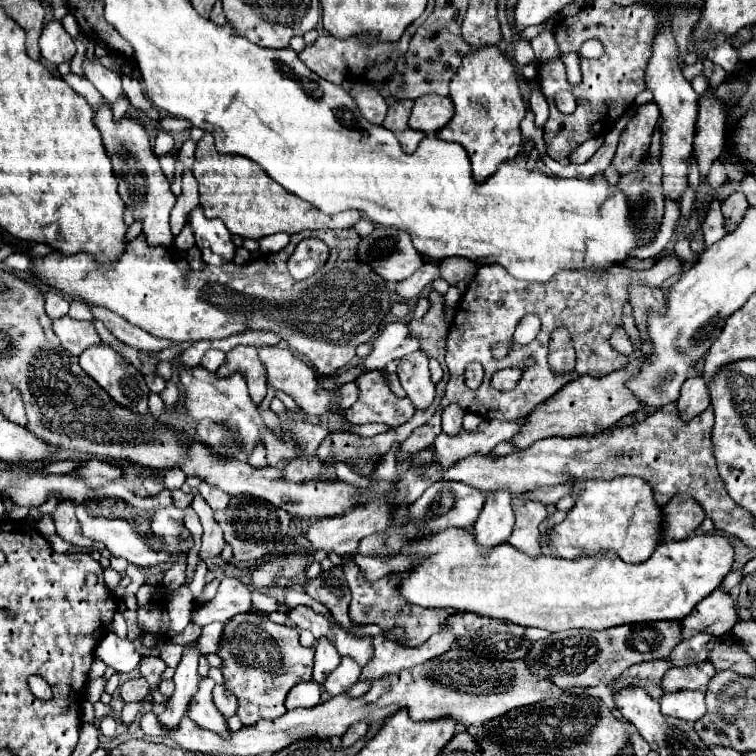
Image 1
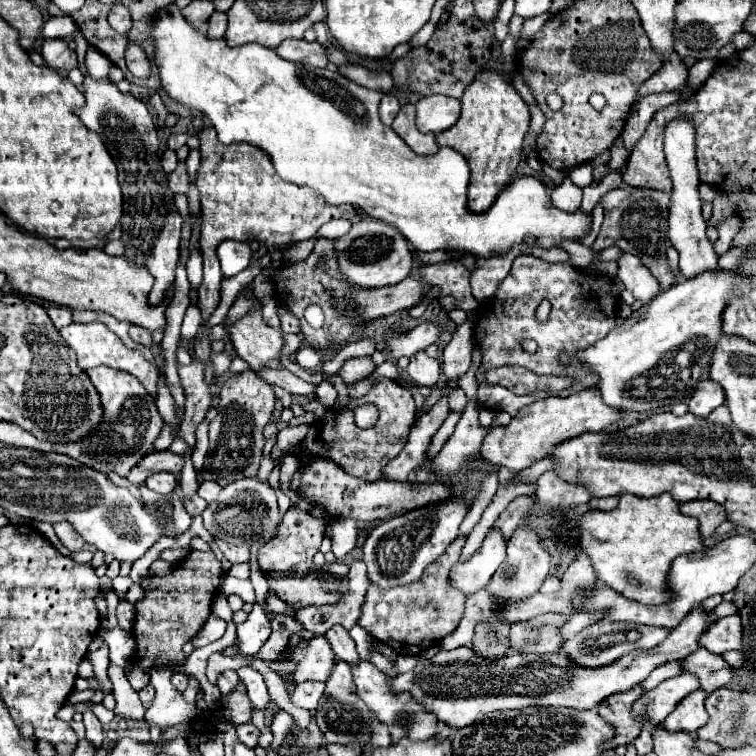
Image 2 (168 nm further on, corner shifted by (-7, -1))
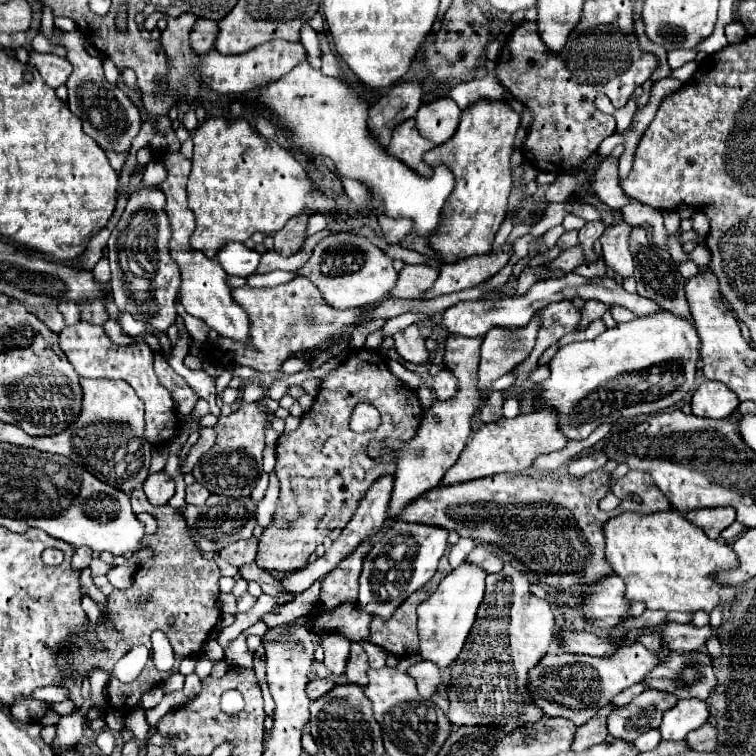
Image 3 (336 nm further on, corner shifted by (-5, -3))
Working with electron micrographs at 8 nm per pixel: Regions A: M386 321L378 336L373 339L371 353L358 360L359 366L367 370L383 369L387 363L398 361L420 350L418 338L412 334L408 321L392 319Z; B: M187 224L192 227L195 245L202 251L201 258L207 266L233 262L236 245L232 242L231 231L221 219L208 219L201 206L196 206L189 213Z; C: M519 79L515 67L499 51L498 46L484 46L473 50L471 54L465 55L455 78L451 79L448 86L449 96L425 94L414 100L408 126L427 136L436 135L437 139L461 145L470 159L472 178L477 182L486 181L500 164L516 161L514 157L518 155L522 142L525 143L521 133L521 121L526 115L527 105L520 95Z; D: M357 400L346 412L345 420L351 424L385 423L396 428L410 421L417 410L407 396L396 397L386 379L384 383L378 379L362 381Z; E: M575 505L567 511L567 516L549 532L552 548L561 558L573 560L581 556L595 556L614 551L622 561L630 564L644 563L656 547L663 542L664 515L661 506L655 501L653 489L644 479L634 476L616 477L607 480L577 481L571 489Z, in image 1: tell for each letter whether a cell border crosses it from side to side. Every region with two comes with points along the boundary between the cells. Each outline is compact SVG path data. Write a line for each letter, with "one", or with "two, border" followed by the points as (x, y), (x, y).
A: one
B: one
C: two, border (449, 96), (448, 98), (453, 108), (452, 116), (436, 134)
D: one
E: one

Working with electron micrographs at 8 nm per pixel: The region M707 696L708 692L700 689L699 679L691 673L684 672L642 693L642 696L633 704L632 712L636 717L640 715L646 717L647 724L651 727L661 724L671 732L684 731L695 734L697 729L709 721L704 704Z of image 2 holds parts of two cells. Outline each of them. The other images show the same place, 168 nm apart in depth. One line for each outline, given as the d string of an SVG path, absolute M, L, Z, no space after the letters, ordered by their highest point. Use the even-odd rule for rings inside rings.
M684 672L642 693L633 704L632 712L636 717L646 717L647 724L651 727L663 725L663 721L673 712L678 702L695 690L700 690L699 679L691 673Z
M703 689L691 692L682 698L673 712L663 721L665 728L671 732L684 731L695 734L696 730L707 724L709 716L704 704L708 692Z

